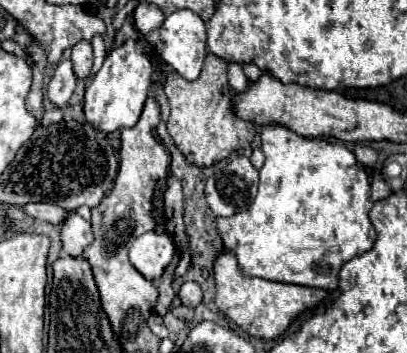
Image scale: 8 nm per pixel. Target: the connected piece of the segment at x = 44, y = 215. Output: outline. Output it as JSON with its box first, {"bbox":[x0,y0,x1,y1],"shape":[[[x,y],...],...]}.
{"bbox":[23,203,67,225],"shape":[[[29,203],[23,209],[27,215],[47,221],[47,223],[53,223],[53,225],[61,225],[61,221],[65,221],[65,213],[67,213],[65,209],[61,209],[53,203]]]}

